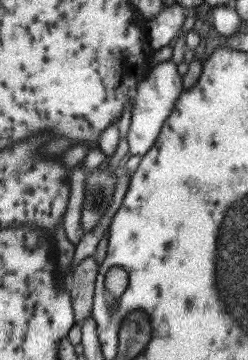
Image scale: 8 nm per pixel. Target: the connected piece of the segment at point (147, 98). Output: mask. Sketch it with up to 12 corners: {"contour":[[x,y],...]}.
{"contour":[[177,64],[138,82],[126,137],[131,155],[155,145],[183,90]]}

